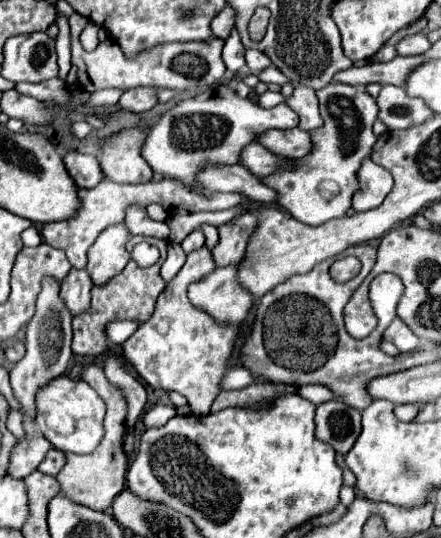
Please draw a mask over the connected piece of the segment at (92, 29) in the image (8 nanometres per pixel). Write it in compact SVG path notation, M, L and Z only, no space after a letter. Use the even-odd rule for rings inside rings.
M89 22L87 28L83 30L83 34L81 34L81 44L83 44L85 50L93 50L93 48L99 44L97 30L99 30L99 26L95 26L93 22Z

